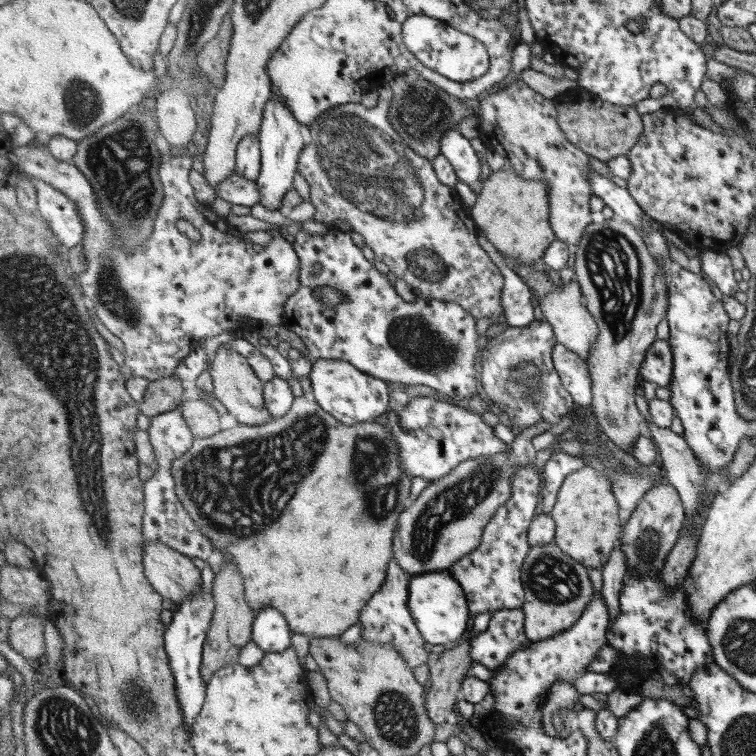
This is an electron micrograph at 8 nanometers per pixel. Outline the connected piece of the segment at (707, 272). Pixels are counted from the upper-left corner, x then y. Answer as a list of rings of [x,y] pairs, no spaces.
[[[707,249],[700,250],[700,254],[702,274],[721,296],[730,297],[739,291],[730,260],[724,252],[717,253]]]

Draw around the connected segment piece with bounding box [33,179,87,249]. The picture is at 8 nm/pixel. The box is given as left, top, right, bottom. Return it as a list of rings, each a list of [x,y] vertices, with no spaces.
[[[34,179],[37,187],[38,211],[56,235],[56,239],[70,249],[83,244],[87,226],[79,205],[63,191],[41,179]]]

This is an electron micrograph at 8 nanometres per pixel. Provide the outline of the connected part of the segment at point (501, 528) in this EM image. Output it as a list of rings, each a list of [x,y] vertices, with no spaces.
[[[533,463],[521,465],[515,471],[514,496],[512,496],[505,506],[499,508],[495,516],[491,517],[491,522],[487,525],[482,544],[473,553],[467,554],[466,557],[458,560],[447,570],[454,575],[454,578],[459,580],[459,584],[466,591],[472,614],[495,613],[499,610],[521,608],[526,601],[526,587],[522,578],[522,568],[532,548],[530,544],[530,526],[536,517],[537,506],[539,506],[540,482],[540,474]]]

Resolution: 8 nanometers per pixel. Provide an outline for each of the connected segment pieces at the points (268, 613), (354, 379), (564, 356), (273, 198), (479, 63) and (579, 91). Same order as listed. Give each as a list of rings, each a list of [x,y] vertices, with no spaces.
[[[263,608],[254,620],[252,640],[266,653],[283,652],[291,646],[291,627],[275,608]]]
[[[342,359],[313,361],[309,376],[314,399],[323,410],[330,412],[346,425],[357,425],[383,416],[389,408],[389,383],[381,378],[365,374],[357,367]]]
[[[561,343],[555,345],[553,358],[555,369],[562,376],[563,384],[575,403],[591,406],[594,384],[586,360]]]
[[[271,92],[270,101],[267,102],[259,140],[262,147],[262,169],[256,182],[263,194],[261,205],[269,210],[286,212],[283,198],[289,190],[293,189],[293,180],[297,176],[300,155],[308,139],[303,124],[299,124],[295,114],[287,108],[287,102],[283,102],[283,98],[279,98],[277,92]]]
[[[425,14],[411,16],[405,22],[403,39],[423,64],[457,82],[471,82],[475,78],[481,78],[491,68],[491,55],[484,42]]]
[[[581,86],[574,88],[563,100],[555,105],[559,128],[565,132],[571,144],[598,160],[607,163],[613,158],[627,155],[643,134],[642,115],[634,106],[613,105]]]

